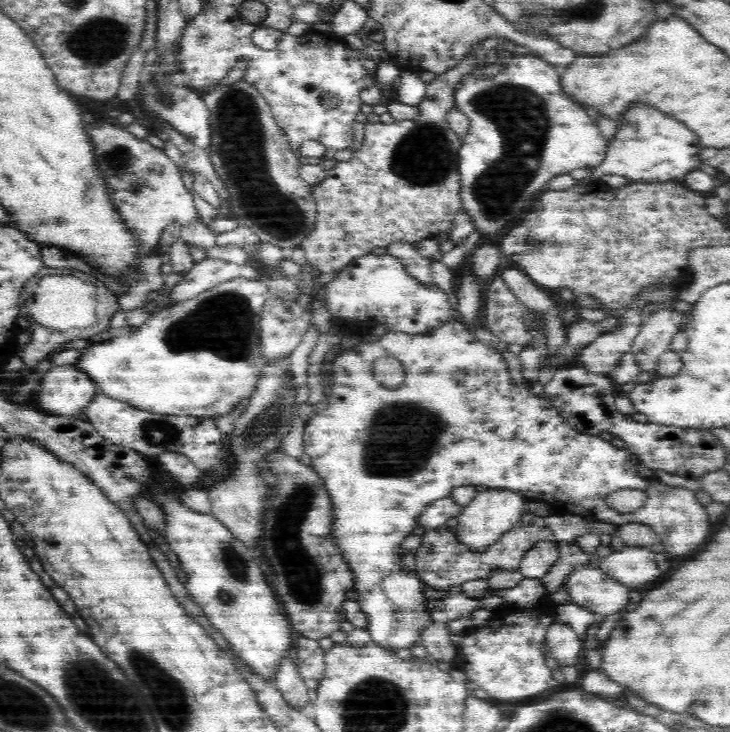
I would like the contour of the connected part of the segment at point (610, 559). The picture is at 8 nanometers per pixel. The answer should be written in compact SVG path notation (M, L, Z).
M625 546L621 551L613 551L608 556L600 557L596 566L626 586L640 586L640 584L646 584L646 582L662 576L664 572L668 572L670 570L668 558L670 556L665 552L652 552L643 546Z

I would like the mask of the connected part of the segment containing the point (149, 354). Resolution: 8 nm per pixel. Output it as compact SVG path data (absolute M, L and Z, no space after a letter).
M243 277L232 278L228 282L217 284L214 288L206 290L206 292L201 292L198 296L190 298L190 300L185 300L172 307L158 311L156 314L150 316L143 325L135 329L125 329L119 333L119 336L113 339L89 345L82 350L82 354L76 363L76 368L80 368L82 372L86 372L95 381L95 385L99 388L100 393L110 398L121 400L126 404L131 404L144 411L158 415L196 416L197 419L212 419L216 418L216 414L229 414L233 412L236 406L239 406L254 394L256 384L258 384L260 378L260 347L262 347L262 340L259 340L261 312L266 301L272 297L268 287L260 281L252 281Z

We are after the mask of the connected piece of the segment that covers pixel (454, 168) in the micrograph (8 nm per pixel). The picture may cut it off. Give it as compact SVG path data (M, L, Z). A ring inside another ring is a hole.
M469 63L457 64L446 72L437 74L436 78L430 84L426 84L424 100L416 106L418 107L418 111L420 111L420 116L416 120L395 120L392 124L384 124L382 122L364 123L364 142L362 142L362 146L358 150L354 151L353 157L348 162L337 162L334 168L326 171L326 178L322 182L312 185L313 198L317 207L317 219L313 231L309 232L308 236L305 236L301 242L301 248L304 250L307 260L307 270L316 269L324 275L336 275L346 269L353 262L352 260L356 260L358 256L366 256L368 252L374 252L376 248L386 248L390 244L394 244L394 242L414 245L414 242L420 242L422 238L438 237L438 234L441 232L450 233L452 231L454 218L456 218L456 214L458 214L458 211L462 207L462 199L460 199L461 178L459 172L459 151L461 150L462 136L450 129L446 114L449 110L455 108L454 95L457 86L463 79L463 76L468 74L469 69Z

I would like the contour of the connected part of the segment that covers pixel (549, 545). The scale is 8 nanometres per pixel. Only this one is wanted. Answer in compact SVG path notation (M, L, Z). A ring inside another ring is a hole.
M558 541L537 542L534 548L530 548L522 559L519 571L526 578L542 578L550 572L550 568L558 562L560 551Z

